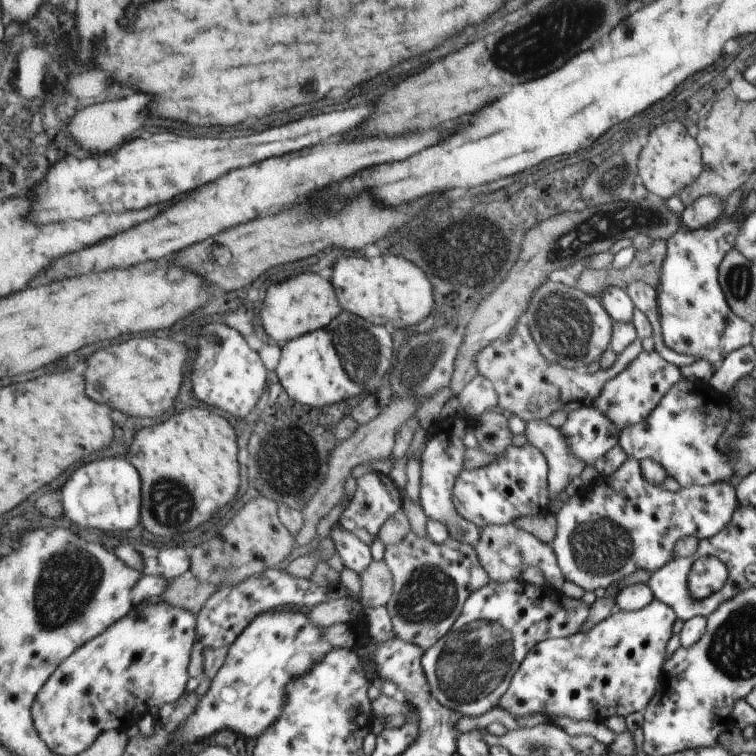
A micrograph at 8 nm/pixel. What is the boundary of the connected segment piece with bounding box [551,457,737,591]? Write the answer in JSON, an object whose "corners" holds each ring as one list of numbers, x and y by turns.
{"corners":[[627,457,611,475,598,476,588,487,568,496,568,500,553,514,556,528,551,549,565,580,573,582,584,591,607,589,635,570,654,573,669,564,674,556,674,545,681,538,696,536,709,539,717,535,731,522,736,508,736,494,728,481,692,485,680,488,677,492,667,492,646,482,642,478,638,461]]}

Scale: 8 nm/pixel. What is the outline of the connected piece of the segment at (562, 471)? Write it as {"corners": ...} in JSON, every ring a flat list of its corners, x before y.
{"corners":[[530,421,525,425,523,438,539,449,546,461,546,484,551,504,564,492,569,481,579,477,585,464,570,450,559,429,546,421]]}

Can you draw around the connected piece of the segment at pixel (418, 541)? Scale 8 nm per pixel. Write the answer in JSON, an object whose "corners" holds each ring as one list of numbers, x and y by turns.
{"corners":[[411,530,399,542,385,547,382,560,392,573,392,596,385,608,393,633,423,651,451,628,467,596,489,581,474,547,451,538,435,544,429,536,419,537]]}

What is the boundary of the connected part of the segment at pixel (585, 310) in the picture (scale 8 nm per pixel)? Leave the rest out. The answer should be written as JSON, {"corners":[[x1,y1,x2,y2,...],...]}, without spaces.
{"corners":[[541,282,526,306,522,317,528,332,547,364,557,364,562,368,577,370,577,366,587,366,601,356,610,344,611,318,599,306,597,299,583,293,575,286]]}

